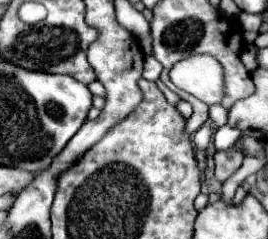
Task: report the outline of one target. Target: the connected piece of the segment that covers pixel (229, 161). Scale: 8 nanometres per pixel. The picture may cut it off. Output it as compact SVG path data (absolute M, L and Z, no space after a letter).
M228 148L228 150L216 152L214 154L214 162L216 162L214 176L216 176L216 180L224 182L226 178L230 178L242 166L242 160L244 160L244 154L238 148Z

